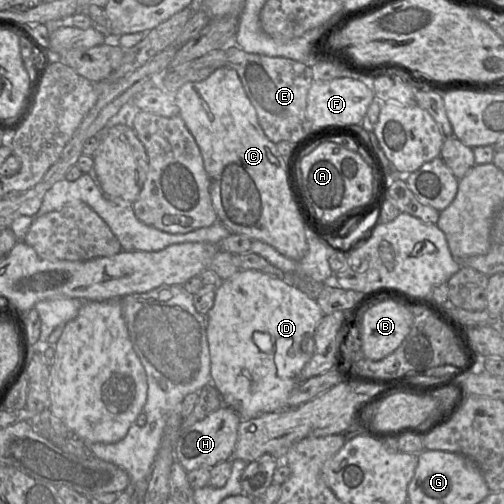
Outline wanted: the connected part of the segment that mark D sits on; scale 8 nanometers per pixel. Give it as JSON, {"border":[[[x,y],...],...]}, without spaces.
{"border":[[[238,270],[230,278],[220,281],[216,286],[214,304],[206,317],[207,340],[211,361],[211,383],[221,394],[224,405],[237,412],[241,419],[252,419],[265,413],[294,408],[287,407],[287,400],[293,389],[300,384],[299,372],[313,356],[315,350],[314,332],[323,316],[324,314],[315,298],[278,277],[273,277],[257,270]]]}

